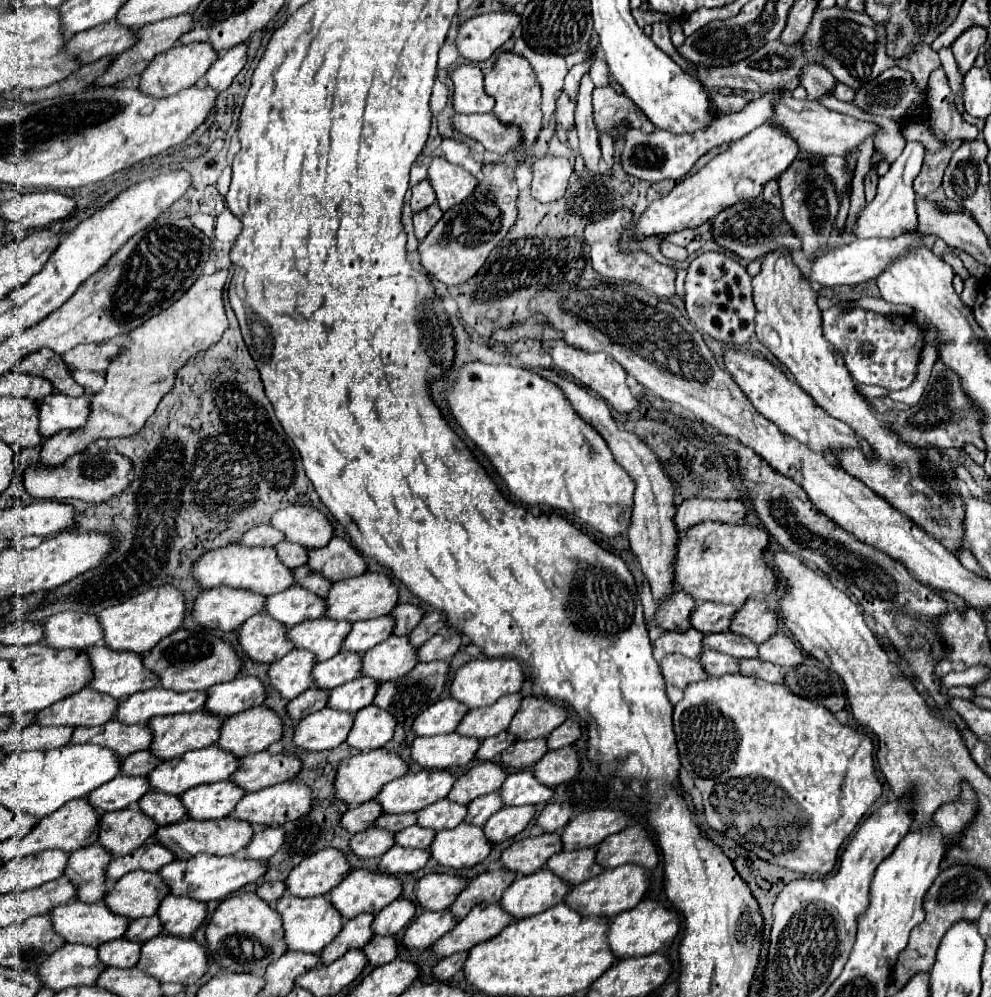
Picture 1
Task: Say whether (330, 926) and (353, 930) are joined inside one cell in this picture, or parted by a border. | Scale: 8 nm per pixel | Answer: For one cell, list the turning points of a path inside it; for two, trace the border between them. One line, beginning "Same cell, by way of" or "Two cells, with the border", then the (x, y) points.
Two cells, with the border (320, 953), (323, 951), (323, 948), (327, 947), (327, 944), (333, 942), (333, 940), (341, 933), (341, 930), (343, 929), (345, 922)

